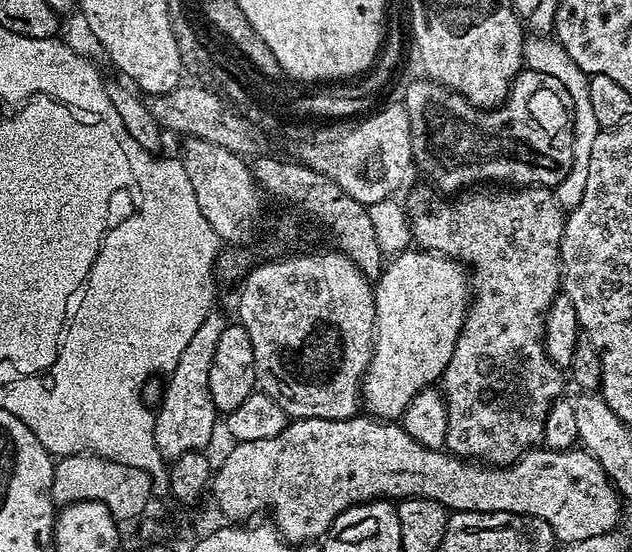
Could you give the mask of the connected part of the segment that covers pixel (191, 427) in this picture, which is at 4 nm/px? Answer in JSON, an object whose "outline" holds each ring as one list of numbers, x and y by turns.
{"outline":[[220,310,209,312,207,318,203,318,203,326,199,326,191,342,187,342,183,354,179,354,179,362,168,373,169,385,164,385,153,426,155,446,159,446,159,454,166,461,175,461,188,452,208,449,208,444,213,440,213,431,219,428,219,413,211,398,211,362,215,362,219,334,223,334,226,327,227,319]]}

